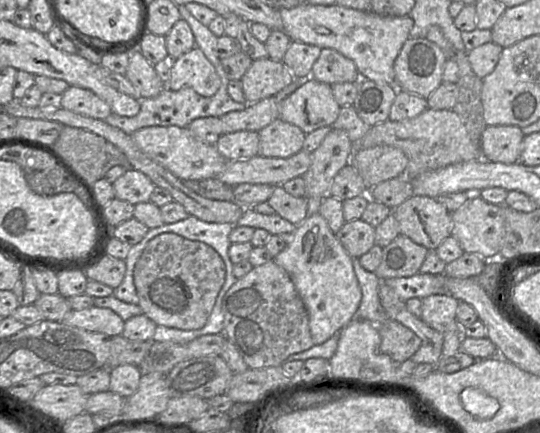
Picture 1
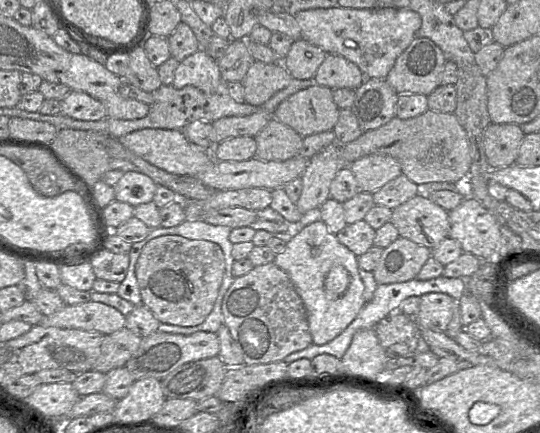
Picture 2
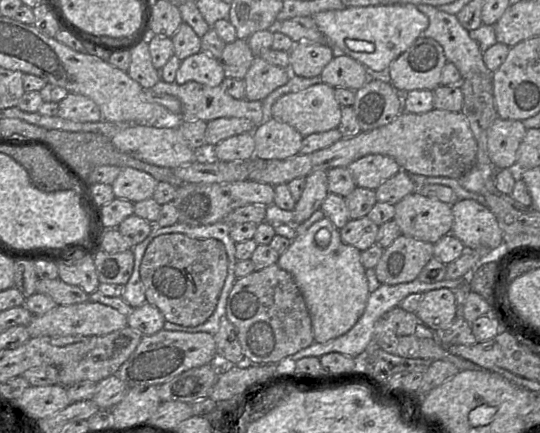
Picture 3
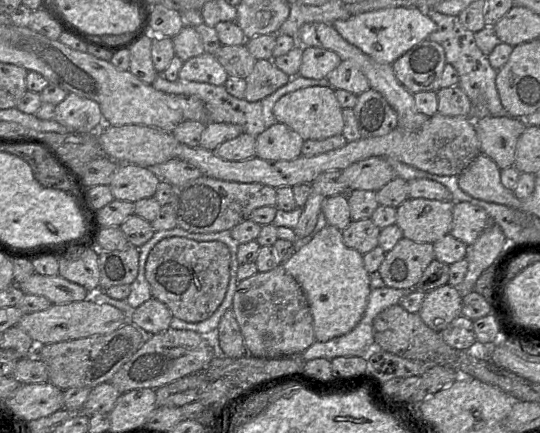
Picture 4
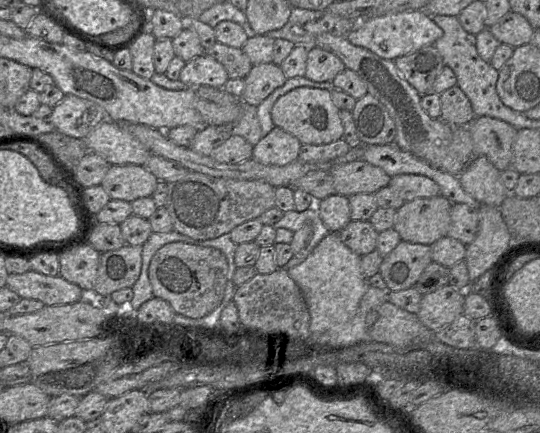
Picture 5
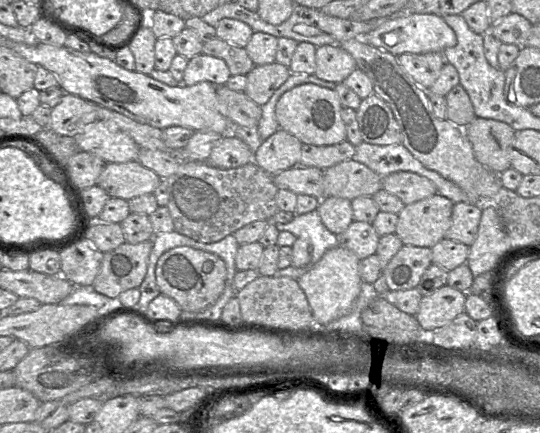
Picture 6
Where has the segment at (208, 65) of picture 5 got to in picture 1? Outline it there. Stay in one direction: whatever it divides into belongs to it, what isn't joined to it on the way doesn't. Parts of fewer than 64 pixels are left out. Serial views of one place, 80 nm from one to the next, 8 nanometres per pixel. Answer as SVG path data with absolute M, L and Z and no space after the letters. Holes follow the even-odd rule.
M195 46L174 61L166 88L178 91L190 87L203 97L211 97L220 84L216 69L202 50Z

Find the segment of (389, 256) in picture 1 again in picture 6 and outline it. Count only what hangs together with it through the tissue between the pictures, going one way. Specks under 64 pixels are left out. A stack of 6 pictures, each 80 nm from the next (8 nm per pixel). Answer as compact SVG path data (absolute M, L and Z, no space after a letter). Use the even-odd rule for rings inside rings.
M403 245L383 269L382 275L389 290L414 289L431 264L431 248Z

